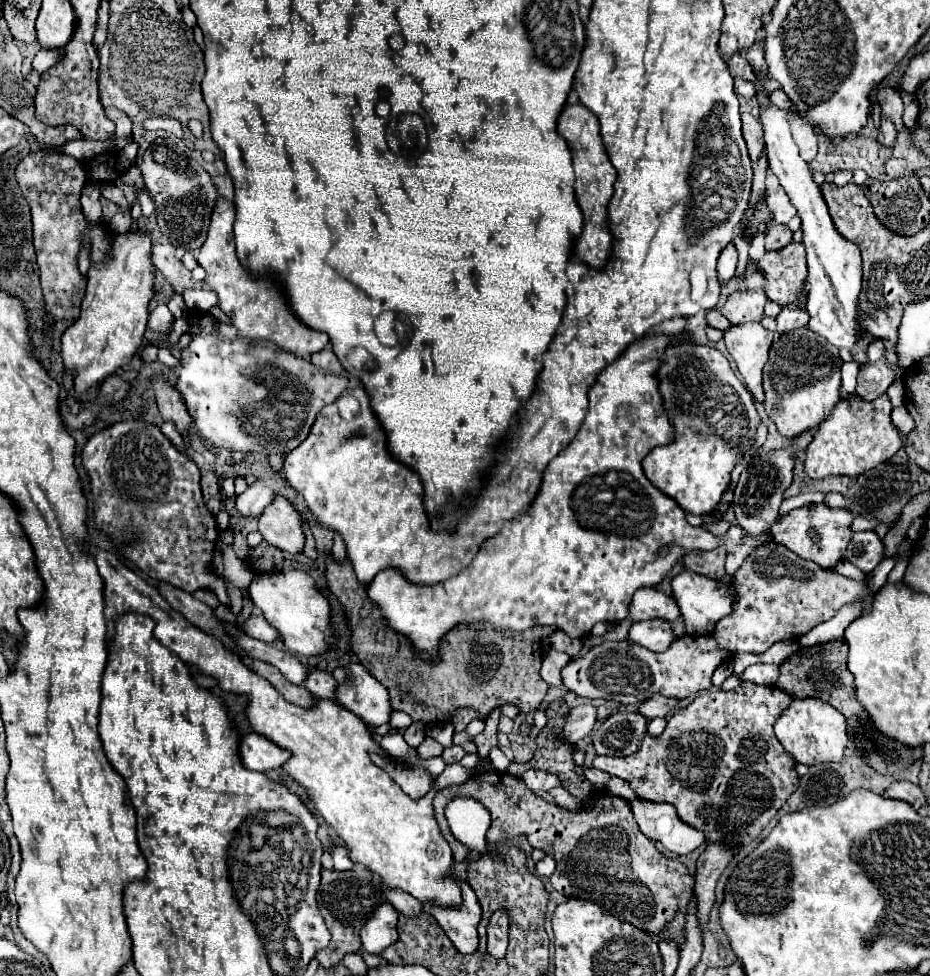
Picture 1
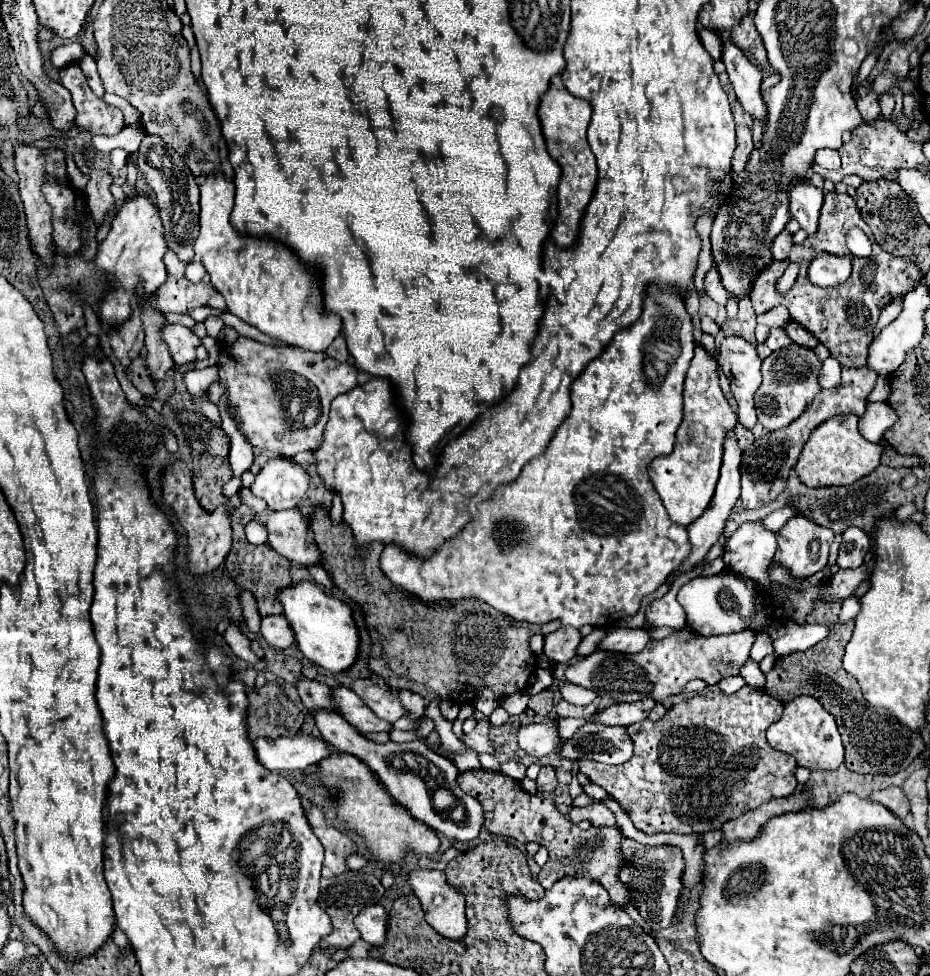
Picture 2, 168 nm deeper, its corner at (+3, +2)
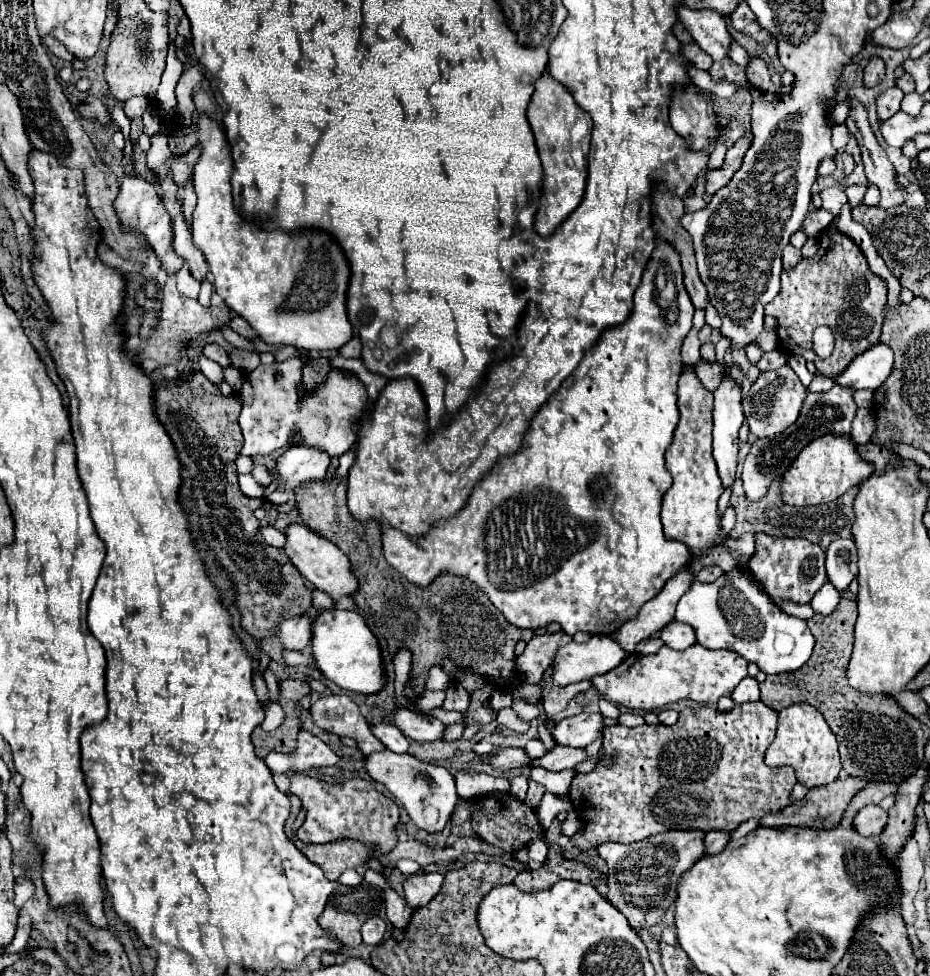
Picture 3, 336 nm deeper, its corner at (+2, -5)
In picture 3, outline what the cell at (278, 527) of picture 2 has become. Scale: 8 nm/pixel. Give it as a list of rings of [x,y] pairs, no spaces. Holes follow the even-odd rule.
[[[291,523],[287,525],[285,529],[285,553],[287,557],[291,559],[291,563],[299,569],[299,573],[309,579],[315,589],[321,589],[325,593],[329,593],[335,601],[341,597],[341,595],[351,595],[355,593],[355,587],[357,587],[357,579],[355,575],[351,573],[351,567],[349,567],[349,559],[343,555],[343,551],[339,551],[331,541],[315,535],[313,531],[309,531],[305,525],[299,525],[299,523]]]

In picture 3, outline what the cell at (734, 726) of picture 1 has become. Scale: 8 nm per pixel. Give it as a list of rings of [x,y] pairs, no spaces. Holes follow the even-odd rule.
[[[755,701],[755,703],[739,703],[735,705],[731,711],[717,711],[715,707],[687,707],[679,713],[679,719],[675,725],[639,725],[639,727],[623,727],[623,725],[609,725],[605,729],[605,735],[603,735],[603,751],[609,753],[609,755],[617,755],[617,761],[611,765],[611,767],[601,767],[597,765],[591,773],[577,773],[573,777],[573,783],[571,783],[571,791],[569,791],[569,797],[575,805],[575,811],[579,813],[581,821],[585,823],[585,827],[573,835],[573,845],[577,845],[579,849],[589,849],[589,847],[595,847],[603,841],[619,841],[619,843],[631,843],[631,841],[641,841],[645,837],[651,837],[651,835],[657,835],[661,831],[669,831],[669,829],[679,829],[679,831],[733,831],[739,823],[751,819],[751,817],[763,817],[771,811],[779,811],[779,807],[787,807],[789,803],[789,797],[791,797],[791,791],[793,791],[793,785],[797,783],[795,779],[795,771],[793,767],[769,767],[763,763],[763,755],[767,751],[767,747],[771,745],[771,741],[775,739],[775,731],[777,731],[777,713],[771,711],[765,703],[761,701]]]

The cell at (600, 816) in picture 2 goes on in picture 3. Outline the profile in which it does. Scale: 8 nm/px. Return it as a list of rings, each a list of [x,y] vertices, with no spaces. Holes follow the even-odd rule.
[[[663,831],[637,843],[601,843],[599,855],[607,861],[607,899],[627,917],[633,929],[653,927],[677,899],[679,879],[703,857],[701,831]]]

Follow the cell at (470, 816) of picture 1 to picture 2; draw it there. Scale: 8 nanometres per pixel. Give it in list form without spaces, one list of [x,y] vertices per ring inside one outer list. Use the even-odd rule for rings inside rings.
[[[318,710],[318,712],[314,712],[314,720],[316,720],[316,726],[318,726],[320,736],[322,736],[330,746],[334,746],[334,750],[338,750],[338,752],[342,752],[342,754],[352,754],[352,756],[356,756],[358,760],[362,760],[362,762],[378,776],[378,780],[380,780],[380,782],[384,784],[384,788],[392,794],[392,798],[394,798],[400,806],[408,808],[408,812],[410,812],[416,820],[424,822],[426,826],[430,826],[432,830],[444,834],[444,836],[450,838],[450,840],[470,842],[470,840],[474,840],[474,838],[478,836],[478,832],[480,832],[480,828],[482,828],[482,824],[484,824],[482,806],[480,806],[474,798],[466,796],[466,794],[458,788],[458,784],[456,784],[458,768],[456,768],[452,762],[448,762],[446,758],[438,756],[434,750],[430,750],[424,742],[412,740],[412,742],[406,742],[406,744],[396,744],[396,742],[378,744],[378,742],[372,742],[372,740],[364,738],[364,736],[362,736],[360,732],[356,732],[346,720],[342,720],[342,716],[338,716],[336,712],[328,712],[328,710]],[[406,752],[410,752],[410,754],[414,756],[412,768],[408,768],[406,762],[404,762],[404,754],[406,754]],[[438,786],[452,790],[454,796],[456,796],[456,800],[458,800],[458,806],[464,808],[460,822],[454,822],[454,820],[446,814],[446,810],[444,810],[444,812],[438,812],[438,810],[434,808],[432,798],[434,798],[434,792],[438,790]]]

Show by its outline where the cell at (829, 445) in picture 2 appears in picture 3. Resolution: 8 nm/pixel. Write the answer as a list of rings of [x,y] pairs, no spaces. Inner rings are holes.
[[[823,435],[811,441],[795,459],[795,463],[787,469],[787,475],[781,479],[783,501],[789,505],[821,505],[835,501],[847,489],[867,481],[873,473],[873,463],[865,461],[851,435]]]

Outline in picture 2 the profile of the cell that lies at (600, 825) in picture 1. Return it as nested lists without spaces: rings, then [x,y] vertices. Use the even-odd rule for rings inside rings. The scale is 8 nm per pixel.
[[[472,770],[458,776],[458,786],[468,796],[476,798],[484,810],[484,826],[488,832],[498,836],[508,836],[516,842],[536,842],[548,850],[548,862],[542,866],[538,874],[538,882],[542,888],[550,888],[562,876],[588,876],[604,886],[610,894],[612,902],[618,906],[630,904],[628,890],[618,880],[618,870],[622,868],[622,856],[618,852],[624,836],[616,826],[612,828],[588,828],[582,830],[564,818],[552,800],[542,798],[538,794],[528,794],[522,790],[520,782],[488,770]]]

